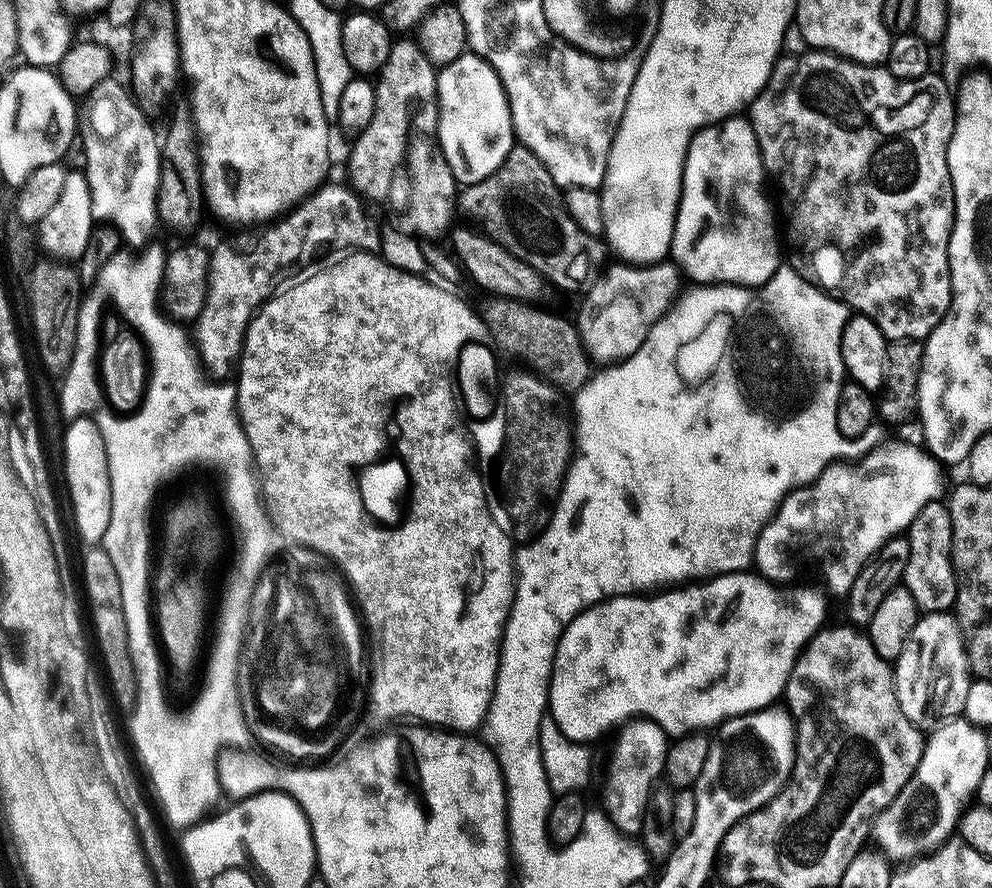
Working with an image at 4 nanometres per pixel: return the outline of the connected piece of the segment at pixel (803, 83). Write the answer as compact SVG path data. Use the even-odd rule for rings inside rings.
M809 50L797 56L784 54L777 59L766 86L752 100L750 119L767 175L771 179L773 176L780 184L804 184L800 225L788 232L793 254L808 259L798 264L801 274L835 300L847 304L853 313L869 316L887 340L927 340L934 326L938 326L941 318L948 313L952 301L948 243L952 237L952 223L956 221L956 203L948 165L948 147L956 125L956 101L947 79L939 74L929 74L913 80L899 80L888 72L887 67L859 64L856 60L823 50Z

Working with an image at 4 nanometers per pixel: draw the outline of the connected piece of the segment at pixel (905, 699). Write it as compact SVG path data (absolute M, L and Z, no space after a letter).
M951 611L921 615L914 630L910 630L910 638L902 654L894 662L894 679L896 697L902 706L902 714L906 714L906 718L910 718L910 722L921 730L935 729L941 722L955 720L963 713L966 706L966 690L970 683L970 669L968 654L964 651L964 636Z

